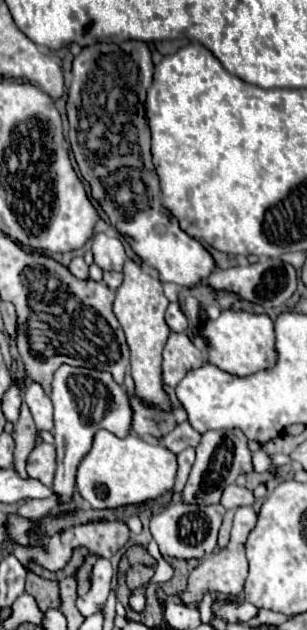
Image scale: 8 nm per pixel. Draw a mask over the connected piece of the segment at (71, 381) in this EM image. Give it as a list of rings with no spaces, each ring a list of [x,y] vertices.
[[[60,365],[52,377],[50,387],[52,387],[50,399],[54,405],[54,447],[56,447],[54,491],[60,495],[62,503],[68,503],[74,493],[76,467],[80,459],[90,451],[94,433],[98,429],[108,429],[118,437],[126,437],[130,433],[132,409],[124,387],[118,385],[106,371]]]

